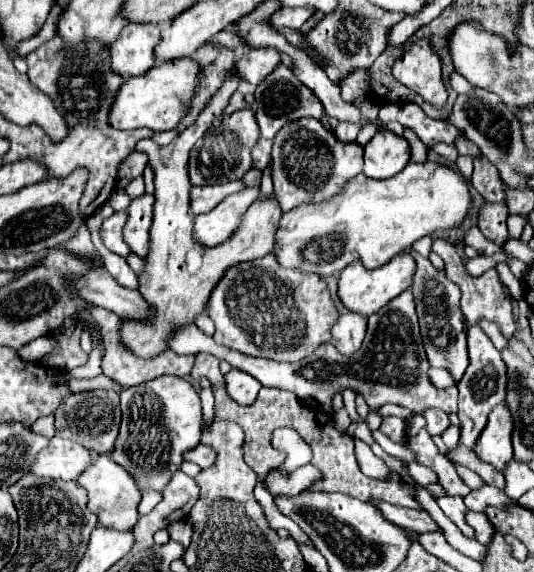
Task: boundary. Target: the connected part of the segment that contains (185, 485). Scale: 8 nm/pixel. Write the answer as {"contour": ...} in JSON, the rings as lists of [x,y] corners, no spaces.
{"contour":[[[184,472],[176,474],[176,478],[172,478],[172,482],[164,488],[158,506],[150,514],[140,516],[140,520],[136,522],[134,528],[138,528],[138,532],[134,532],[134,546],[130,554],[136,554],[152,546],[154,544],[152,536],[156,530],[166,528],[170,522],[186,518],[192,506],[196,504],[198,496],[200,496],[200,486],[196,484],[196,480],[186,476]]]}

